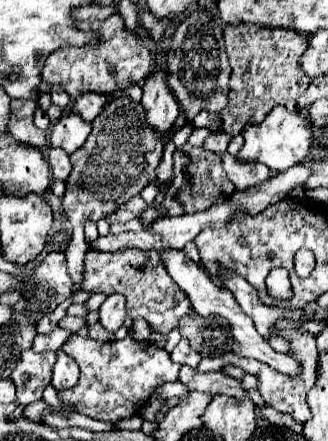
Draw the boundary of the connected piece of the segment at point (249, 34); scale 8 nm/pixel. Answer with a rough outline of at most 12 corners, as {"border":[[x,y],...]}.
{"border":[[243,23],[223,37],[233,73],[220,130],[235,137],[311,83],[307,45]]}

